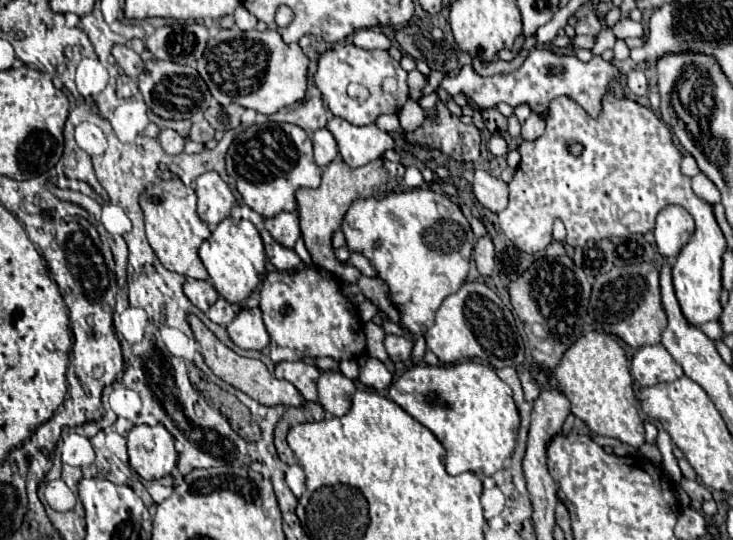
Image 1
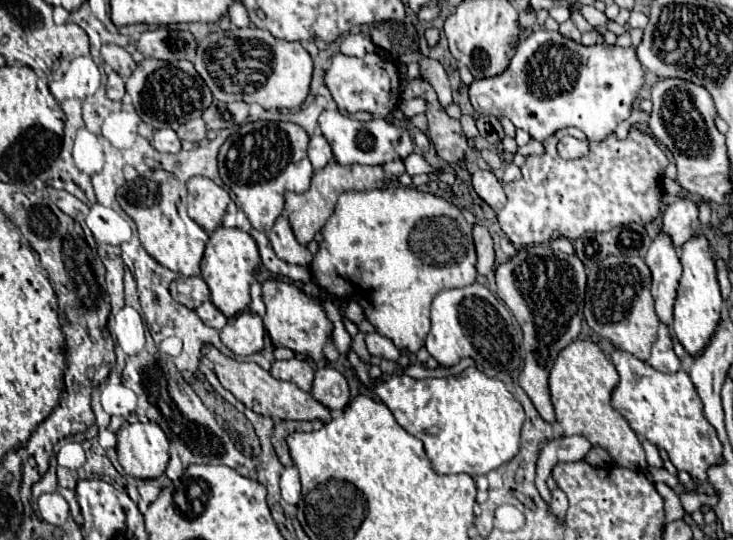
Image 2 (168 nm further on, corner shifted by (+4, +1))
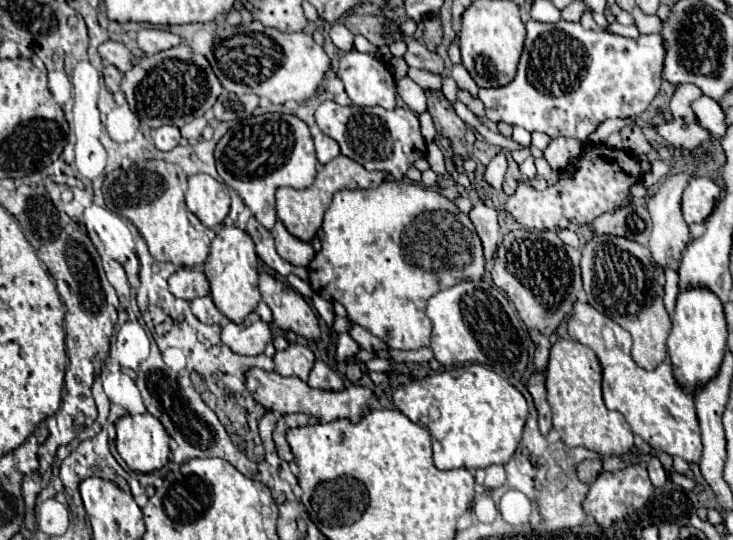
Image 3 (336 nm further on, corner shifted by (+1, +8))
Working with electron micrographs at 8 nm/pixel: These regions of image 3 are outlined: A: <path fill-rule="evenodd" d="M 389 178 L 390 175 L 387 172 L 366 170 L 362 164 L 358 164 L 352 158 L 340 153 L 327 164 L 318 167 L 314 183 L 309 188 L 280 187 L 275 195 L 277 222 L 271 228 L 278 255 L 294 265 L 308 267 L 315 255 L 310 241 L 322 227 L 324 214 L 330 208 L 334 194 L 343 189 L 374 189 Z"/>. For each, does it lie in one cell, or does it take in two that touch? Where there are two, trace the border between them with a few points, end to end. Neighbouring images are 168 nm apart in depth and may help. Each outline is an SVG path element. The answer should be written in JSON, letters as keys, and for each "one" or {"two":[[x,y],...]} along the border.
{"A":{"two":[[277,220],[293,235],[309,242]]}}

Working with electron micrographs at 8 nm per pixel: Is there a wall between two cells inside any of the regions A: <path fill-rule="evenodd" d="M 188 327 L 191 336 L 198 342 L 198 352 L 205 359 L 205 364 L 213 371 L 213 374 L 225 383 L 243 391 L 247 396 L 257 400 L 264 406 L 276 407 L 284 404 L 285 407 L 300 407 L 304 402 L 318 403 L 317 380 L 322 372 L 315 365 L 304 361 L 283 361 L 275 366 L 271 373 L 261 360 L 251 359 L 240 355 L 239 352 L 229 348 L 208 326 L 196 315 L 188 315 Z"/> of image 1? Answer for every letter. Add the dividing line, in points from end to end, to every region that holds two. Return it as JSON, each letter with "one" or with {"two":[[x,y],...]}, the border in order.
{"A":{"two":[[273,374],[278,378],[286,379],[305,401]]}}

